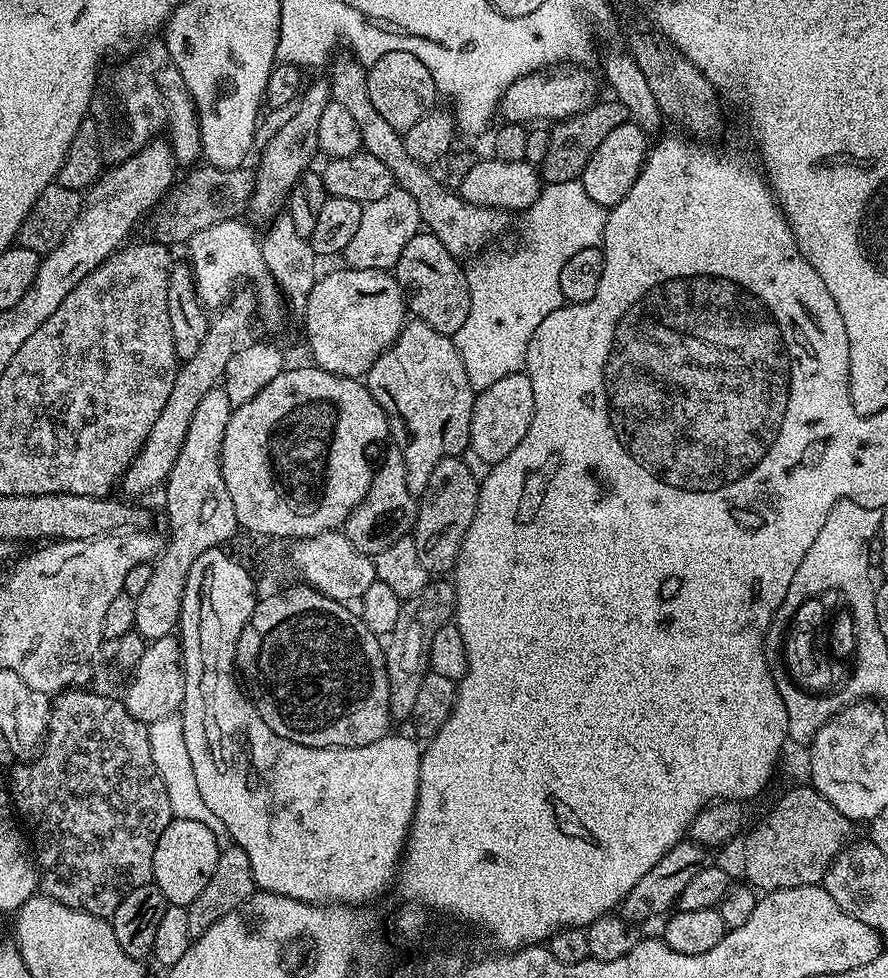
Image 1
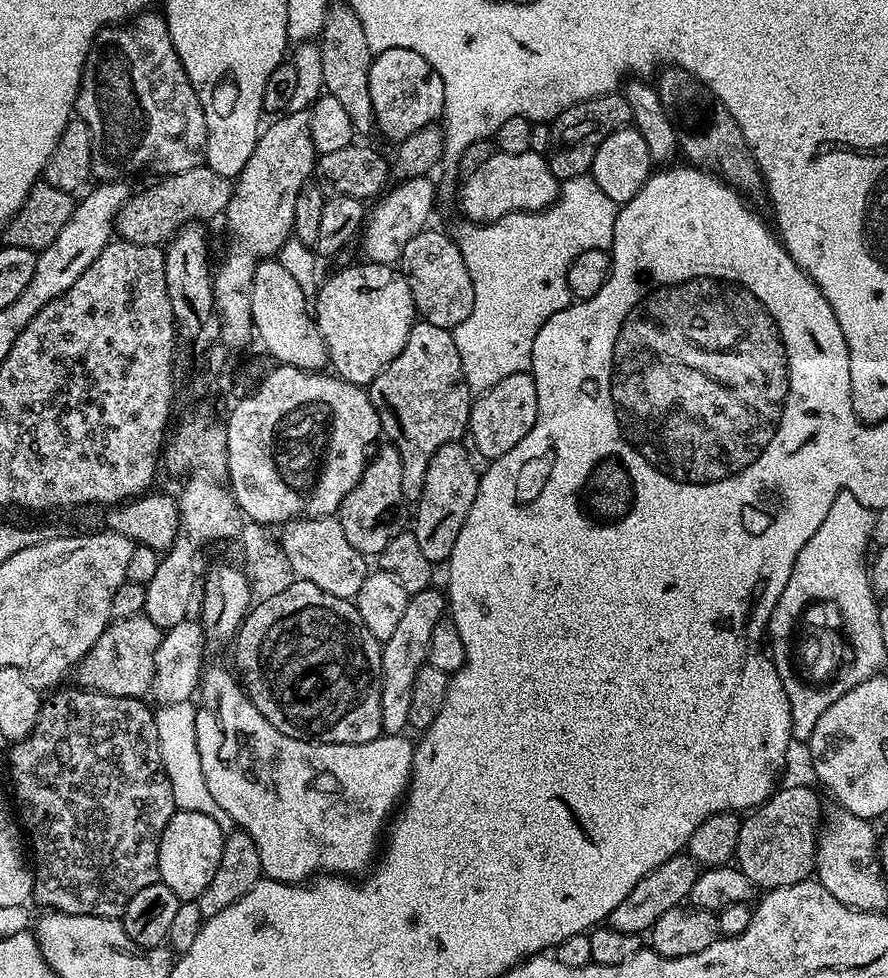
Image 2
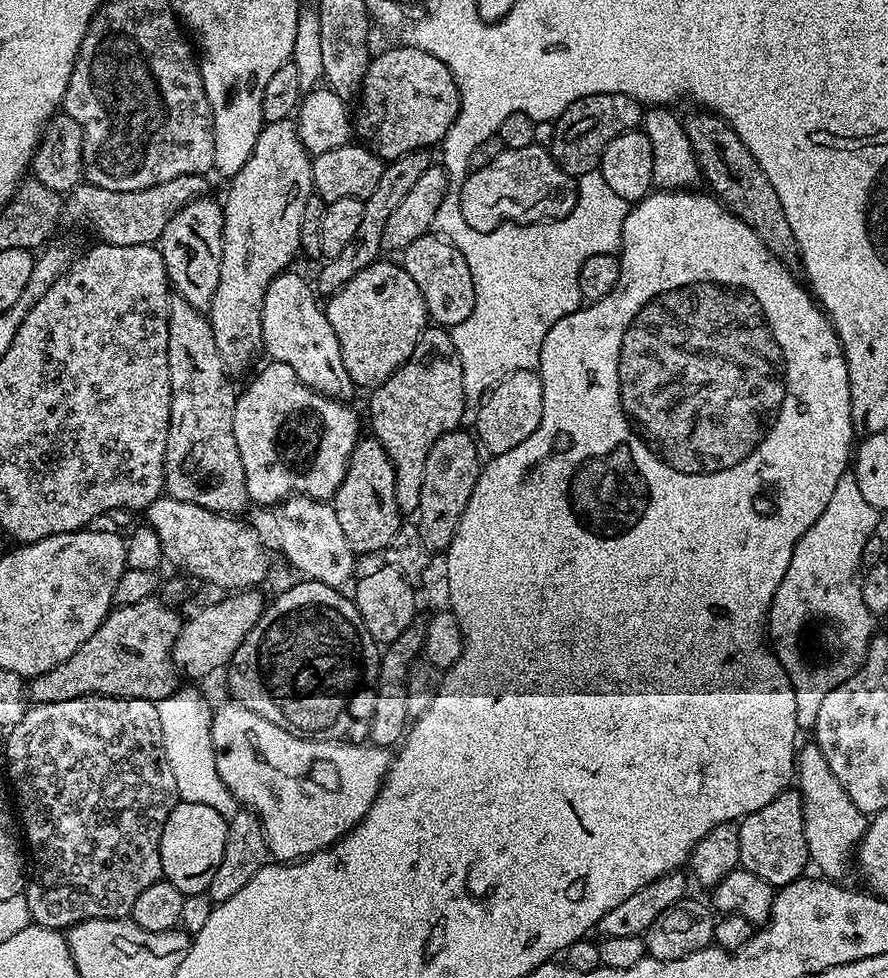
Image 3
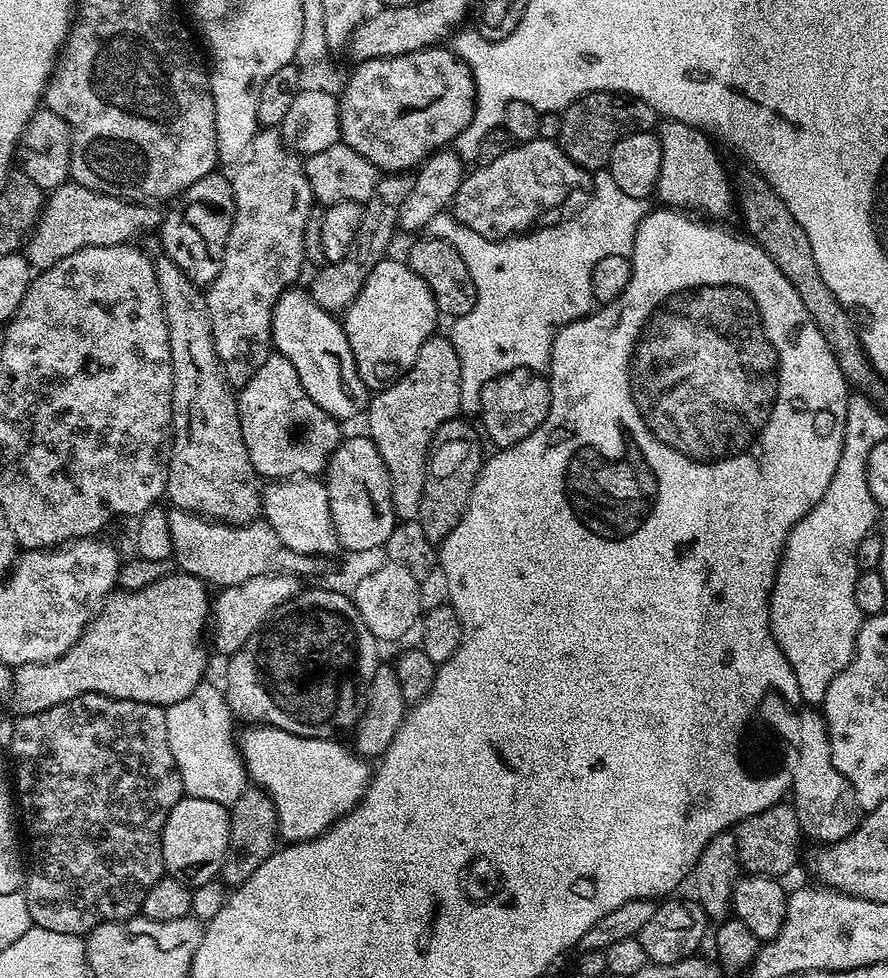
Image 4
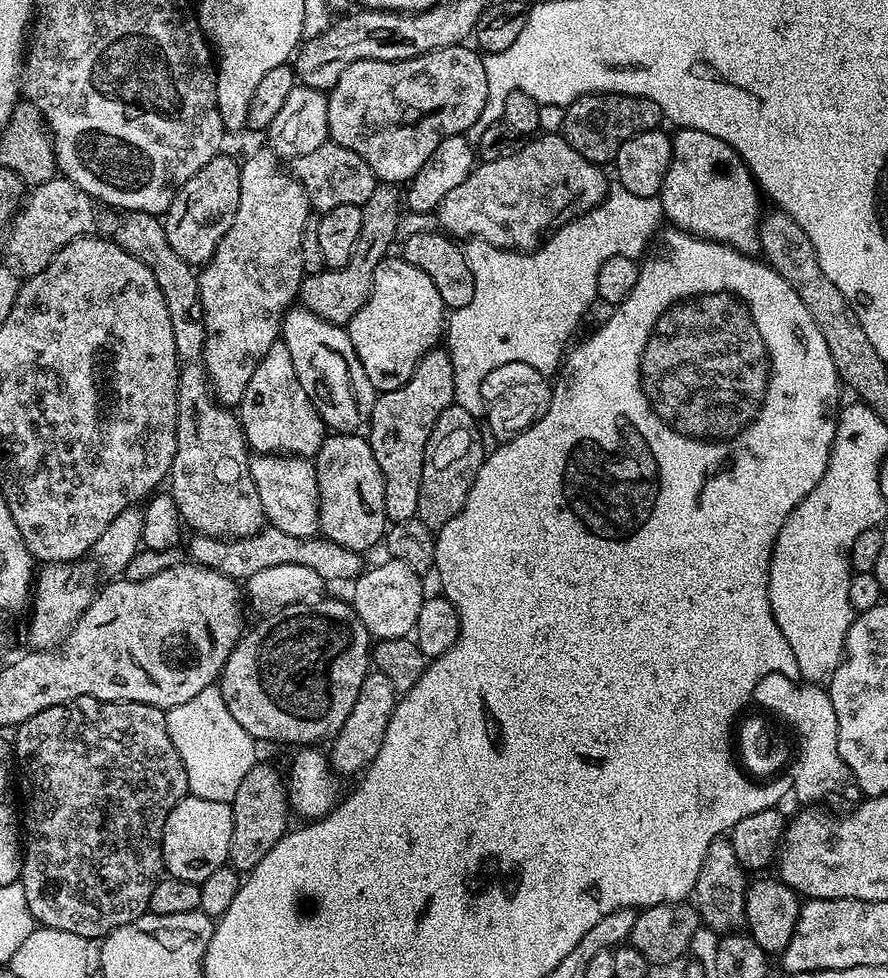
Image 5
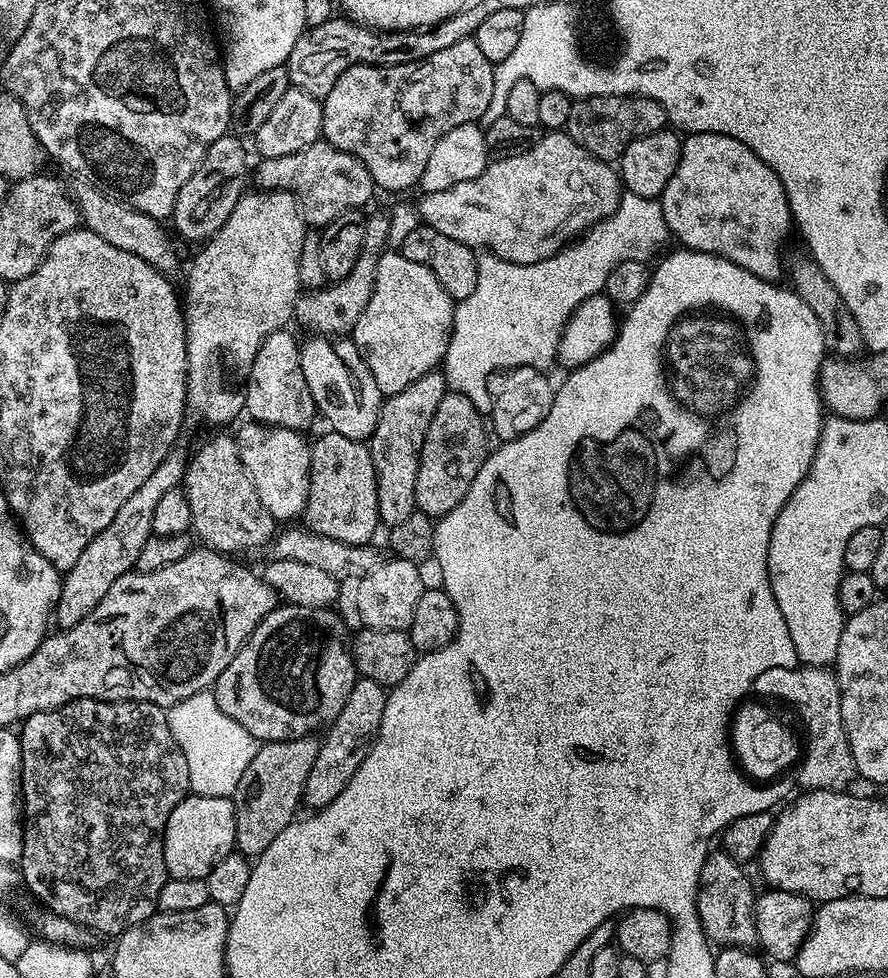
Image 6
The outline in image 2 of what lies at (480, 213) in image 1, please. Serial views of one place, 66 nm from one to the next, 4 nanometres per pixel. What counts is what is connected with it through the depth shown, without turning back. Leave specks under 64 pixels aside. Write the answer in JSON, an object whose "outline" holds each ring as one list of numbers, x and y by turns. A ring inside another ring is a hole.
{"outline":[[346,2,333,3,324,15,324,28,319,34,318,43,322,58,324,92,338,98,338,103,346,109,346,114,357,133,375,133,377,127,374,104,370,102,370,66,374,54,366,42,366,34,362,30,362,22,356,11]]}

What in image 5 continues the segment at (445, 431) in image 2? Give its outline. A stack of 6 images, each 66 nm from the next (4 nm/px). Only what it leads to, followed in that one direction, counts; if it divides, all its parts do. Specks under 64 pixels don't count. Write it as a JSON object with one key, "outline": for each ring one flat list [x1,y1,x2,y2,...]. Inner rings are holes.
{"outline":[[437,346,420,359,414,374,402,386,377,395,366,439,374,450,374,462,382,470,386,486,386,518,389,525,416,518,418,490,422,487,424,451,434,422,454,402,454,366,450,354]]}

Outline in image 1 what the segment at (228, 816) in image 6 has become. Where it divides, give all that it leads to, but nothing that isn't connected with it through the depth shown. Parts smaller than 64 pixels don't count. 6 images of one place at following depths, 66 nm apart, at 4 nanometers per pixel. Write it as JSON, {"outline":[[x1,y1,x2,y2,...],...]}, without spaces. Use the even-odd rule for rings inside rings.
{"outline":[[190,818,173,819,162,830,162,838,158,838,158,846,154,846,154,862,152,863,152,879,166,894,169,905,187,908,206,890,206,882,214,875,214,866,218,866,218,858,222,845,210,834,210,826,202,826,202,822,190,822]]}

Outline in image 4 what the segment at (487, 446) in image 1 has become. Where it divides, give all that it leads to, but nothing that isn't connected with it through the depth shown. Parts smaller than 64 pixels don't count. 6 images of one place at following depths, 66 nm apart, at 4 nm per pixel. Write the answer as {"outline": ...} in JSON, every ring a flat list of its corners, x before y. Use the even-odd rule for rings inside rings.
{"outline":[[515,368,513,372,502,374,490,382,480,392,480,410,478,420,484,423,482,432,496,443,497,449,509,448,522,438,537,435,550,410,550,394,548,381,541,373,532,372,528,368]]}

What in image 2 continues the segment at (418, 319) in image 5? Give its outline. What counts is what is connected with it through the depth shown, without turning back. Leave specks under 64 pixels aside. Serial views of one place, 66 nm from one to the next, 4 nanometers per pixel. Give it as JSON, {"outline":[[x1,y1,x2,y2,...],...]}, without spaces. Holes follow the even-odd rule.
{"outline":[[359,263,334,273,328,281,324,280,319,285,314,296,314,319,326,342,331,371,342,380,367,386,391,360,398,358,410,338,410,330,418,313,403,272,391,264]]}

